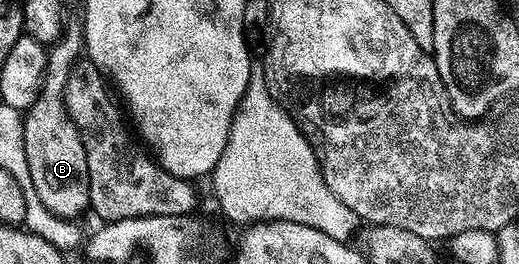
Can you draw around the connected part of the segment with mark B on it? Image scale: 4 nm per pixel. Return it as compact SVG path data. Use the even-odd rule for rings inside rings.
M69 22L64 27L62 34L55 43L51 44L44 61L44 79L40 82L40 92L30 105L28 111L23 112L24 132L22 141L26 145L26 165L30 165L30 181L34 181L34 189L38 189L38 197L50 213L60 216L62 219L80 217L85 210L89 210L88 202L88 170L86 169L86 149L82 145L80 131L76 128L76 120L70 117L68 112L68 82L70 73L77 59L81 58L84 51L84 33L79 22Z

